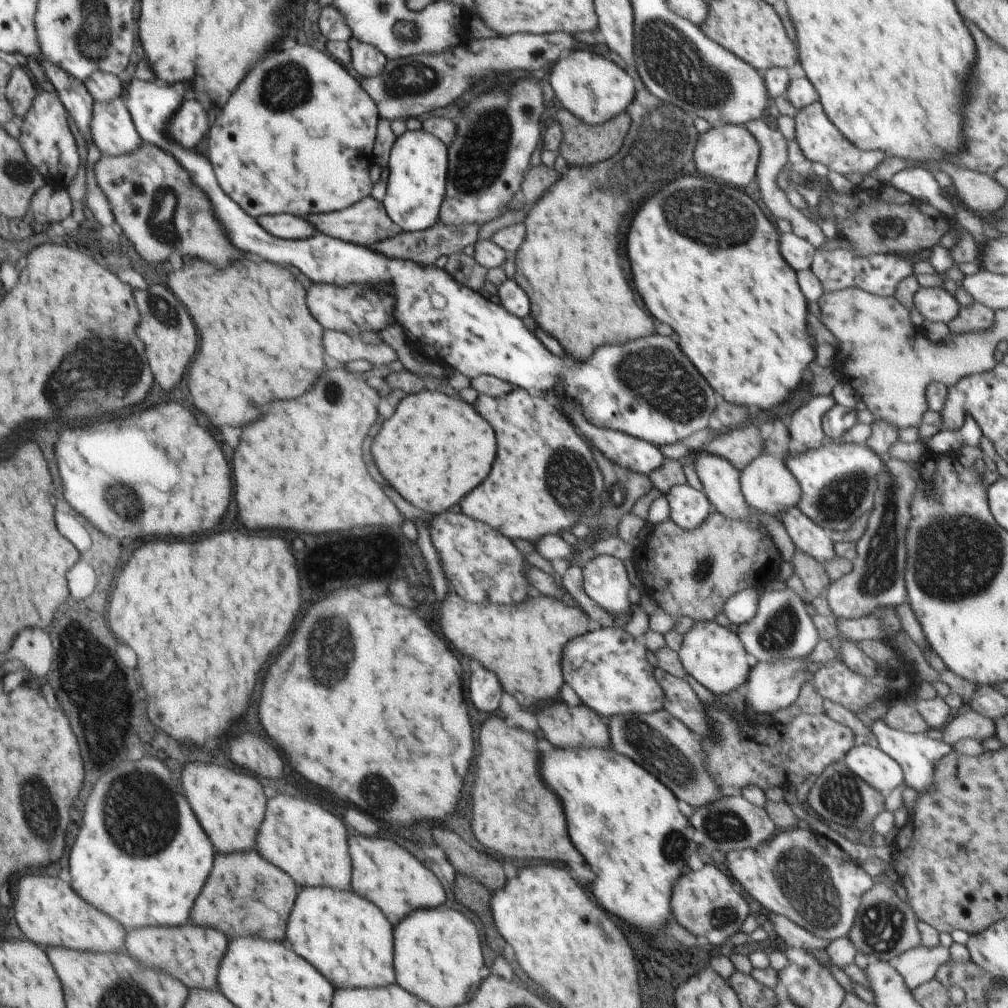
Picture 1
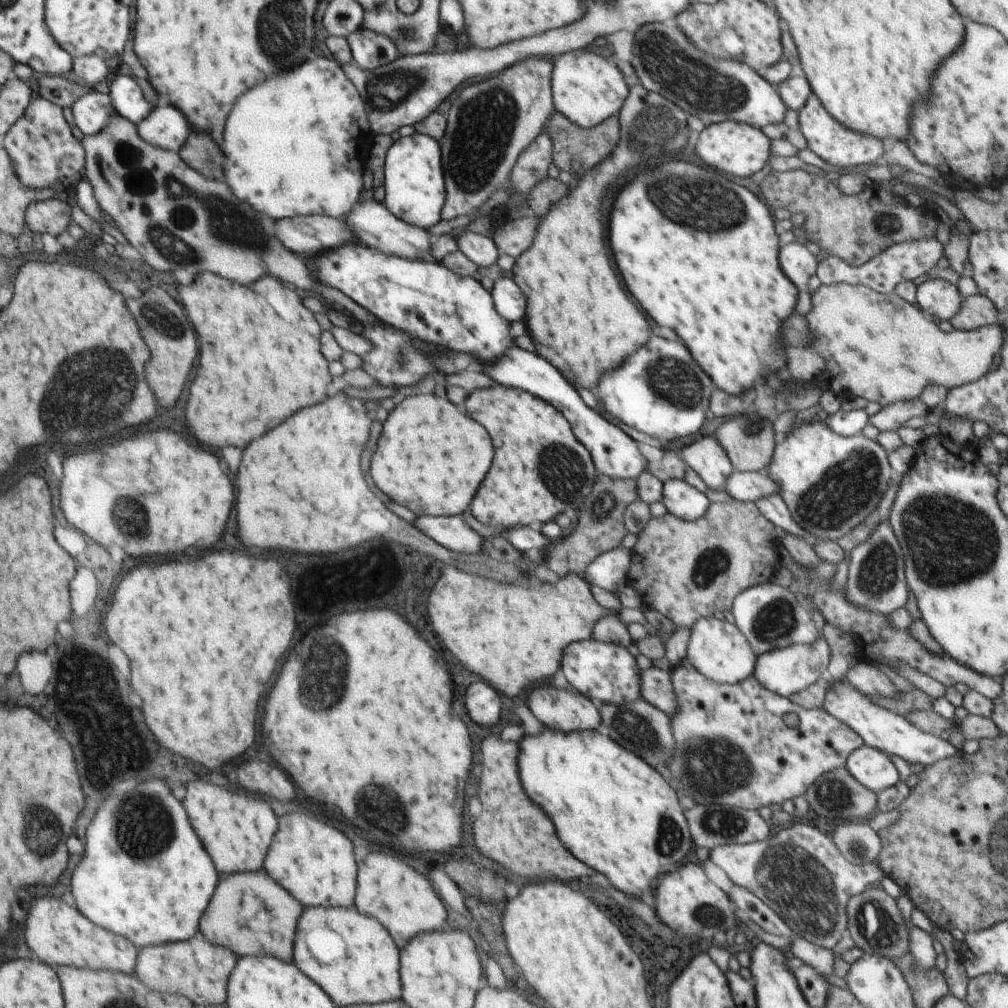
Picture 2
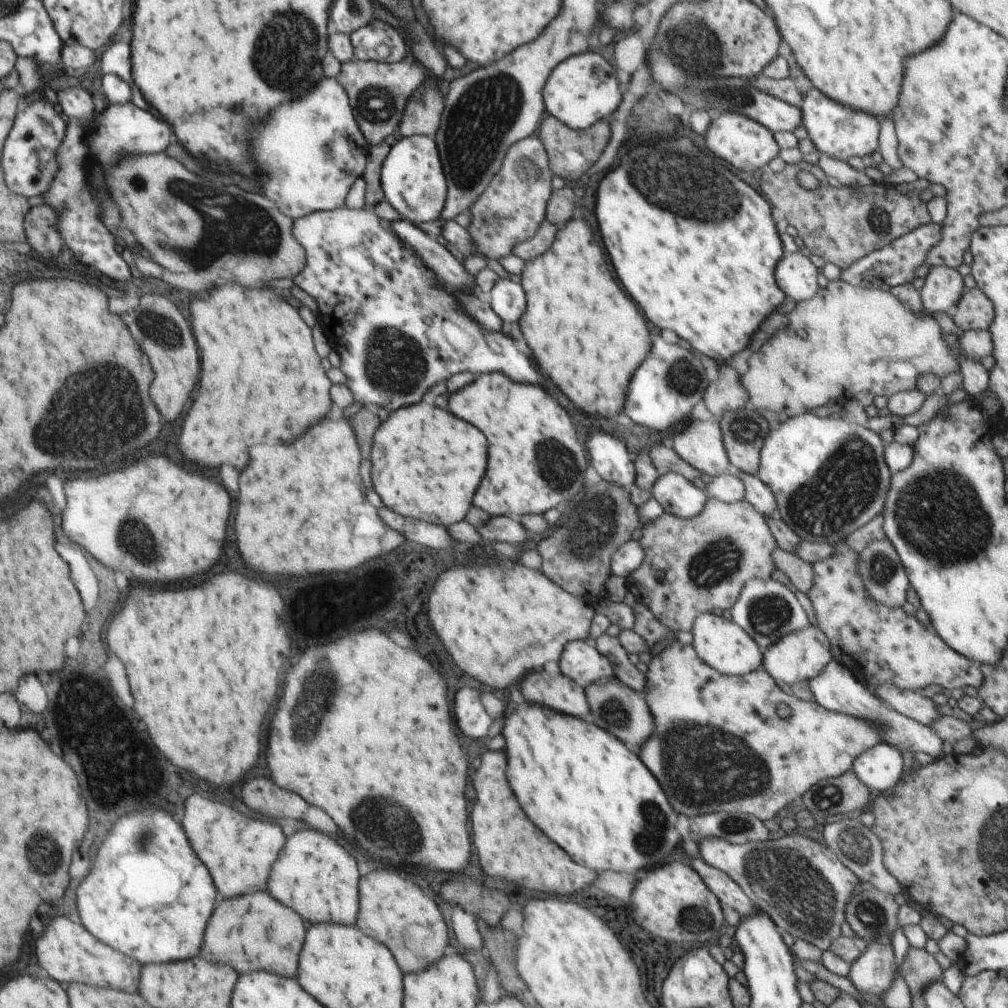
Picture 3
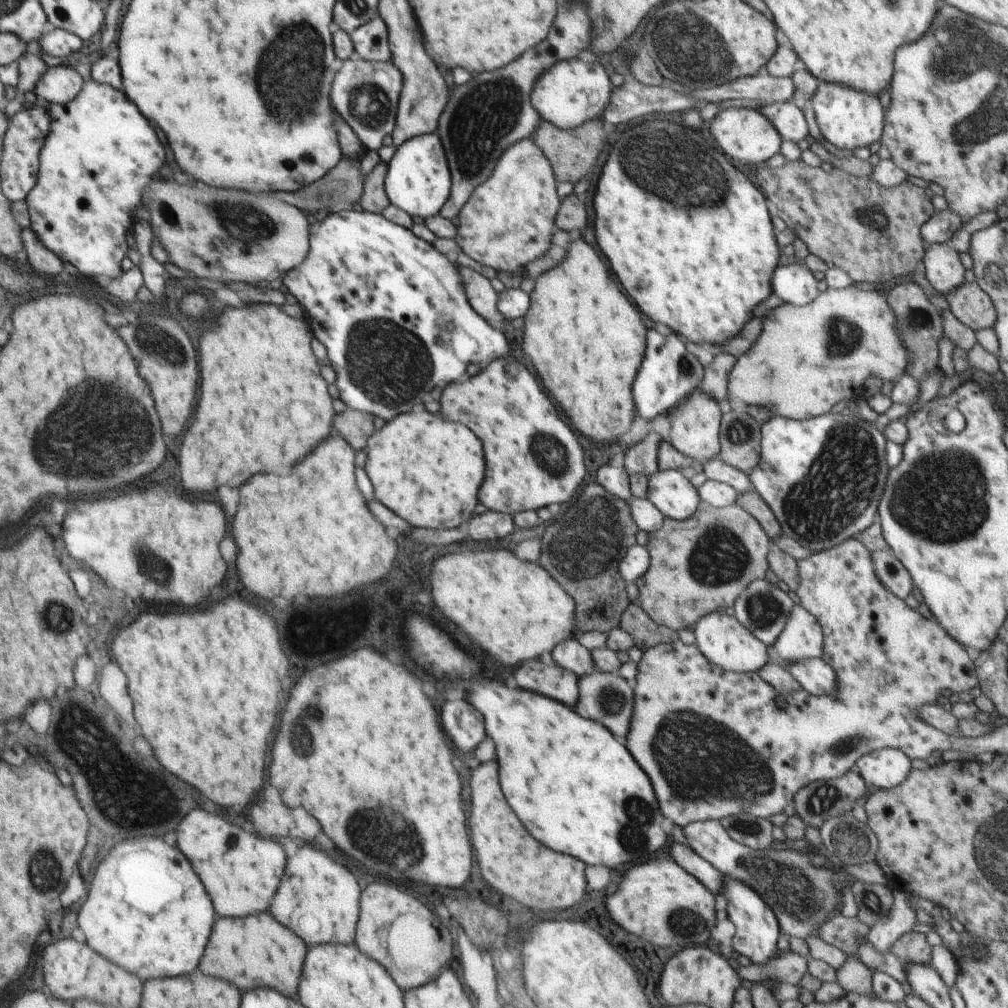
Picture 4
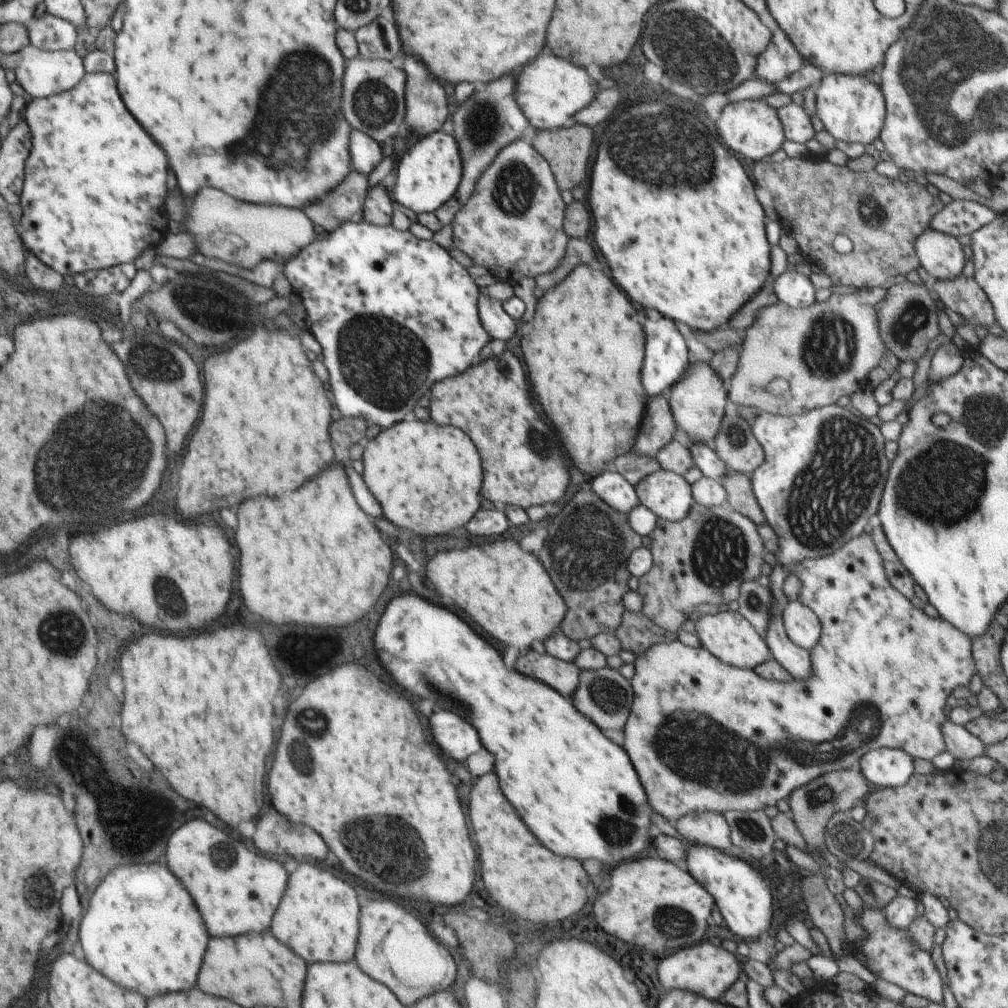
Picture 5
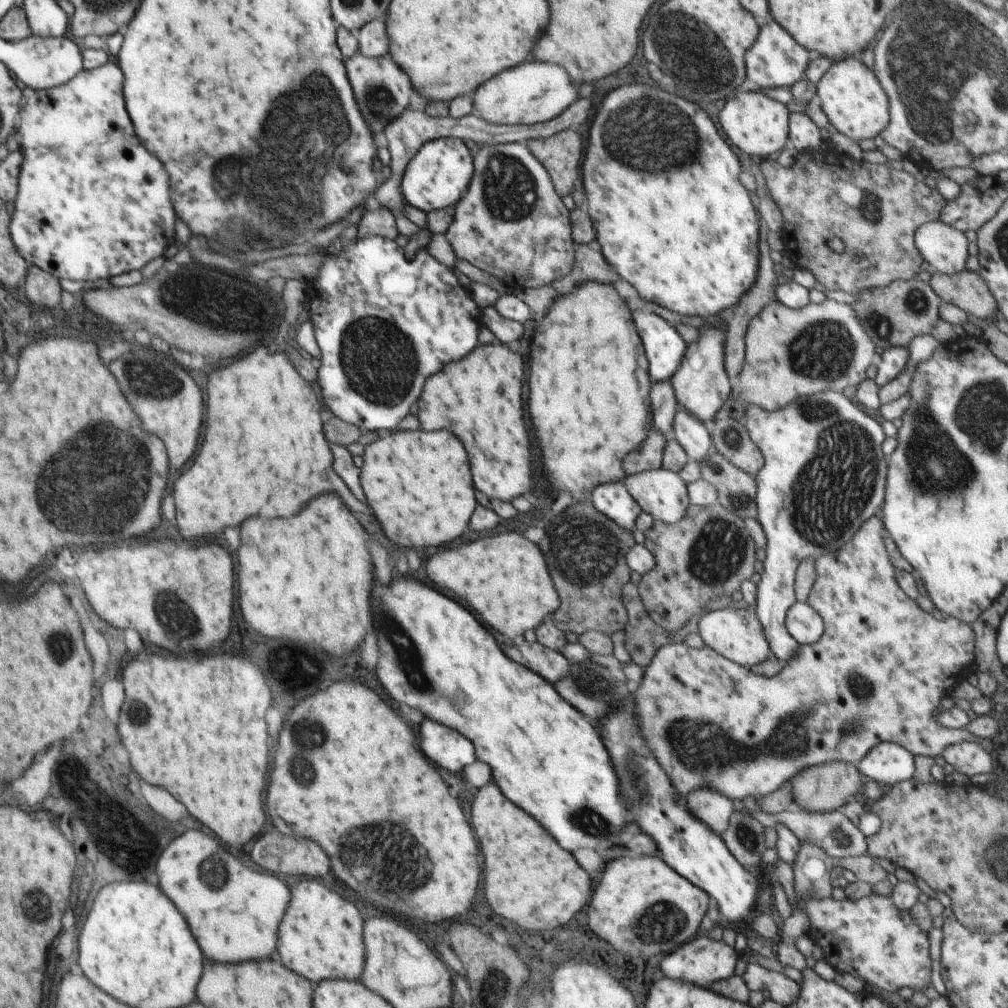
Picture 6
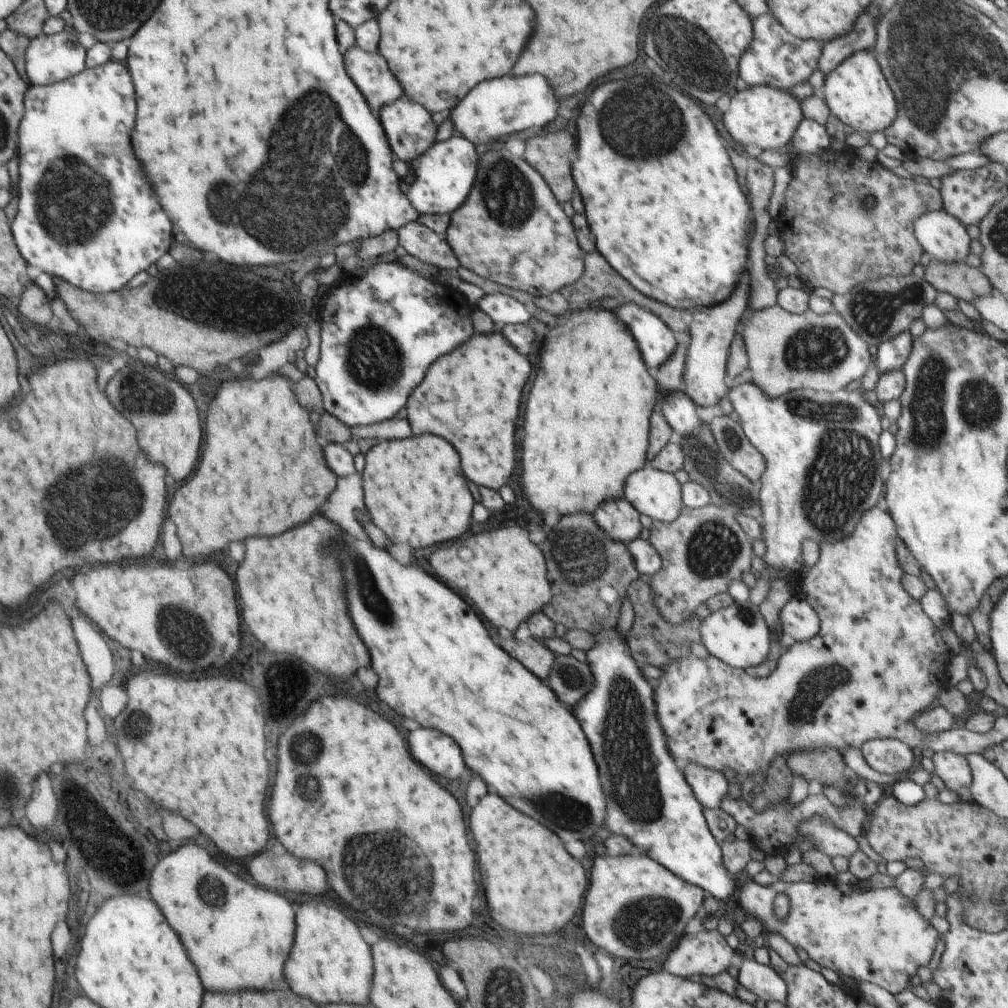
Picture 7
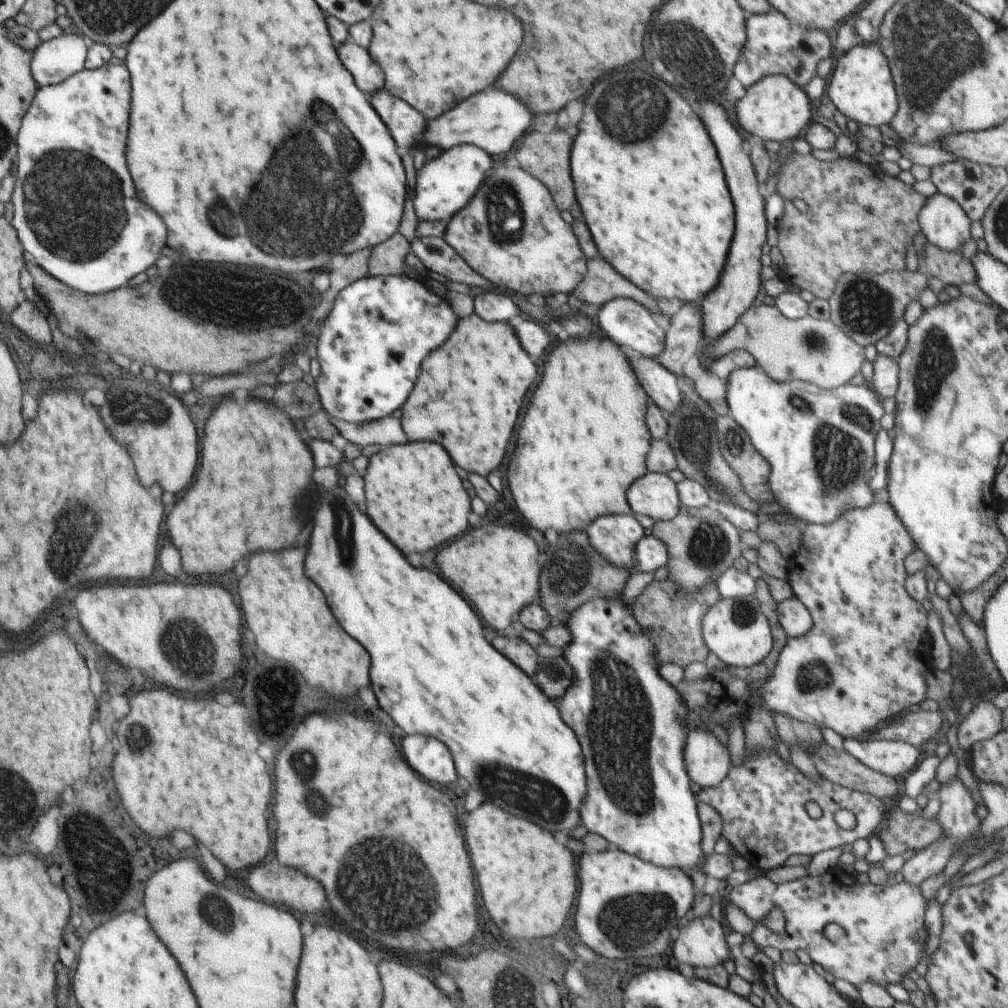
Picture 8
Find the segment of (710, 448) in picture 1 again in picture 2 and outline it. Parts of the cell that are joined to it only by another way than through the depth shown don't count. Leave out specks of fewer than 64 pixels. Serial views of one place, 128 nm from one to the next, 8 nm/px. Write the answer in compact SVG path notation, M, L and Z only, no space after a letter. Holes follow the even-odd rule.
M759 412L758 415L753 416L747 414L731 417L717 428L715 438L726 452L734 471L763 471L771 463L775 448L775 434L769 413Z

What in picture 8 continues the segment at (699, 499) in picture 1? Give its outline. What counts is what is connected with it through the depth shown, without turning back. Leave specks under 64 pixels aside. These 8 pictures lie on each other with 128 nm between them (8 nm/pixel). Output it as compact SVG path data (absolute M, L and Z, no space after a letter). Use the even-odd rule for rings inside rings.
M650 471L628 487L627 501L635 515L644 515L655 521L669 521L682 505L677 484L668 474Z

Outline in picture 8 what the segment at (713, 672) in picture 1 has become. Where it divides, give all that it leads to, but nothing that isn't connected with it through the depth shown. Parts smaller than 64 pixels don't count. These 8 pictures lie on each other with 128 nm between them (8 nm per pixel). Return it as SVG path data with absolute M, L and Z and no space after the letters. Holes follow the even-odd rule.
M755 595L731 599L722 597L703 616L701 627L706 646L728 667L751 667L762 663L773 647L769 620Z

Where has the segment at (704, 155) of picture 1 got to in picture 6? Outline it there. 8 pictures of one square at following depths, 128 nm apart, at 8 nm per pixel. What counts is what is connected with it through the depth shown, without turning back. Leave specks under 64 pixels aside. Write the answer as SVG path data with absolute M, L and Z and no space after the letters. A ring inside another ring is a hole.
M761 90L742 91L728 98L724 108L718 114L720 128L727 142L740 148L744 154L750 154L757 161L775 157L789 146L790 111L784 103L768 97Z

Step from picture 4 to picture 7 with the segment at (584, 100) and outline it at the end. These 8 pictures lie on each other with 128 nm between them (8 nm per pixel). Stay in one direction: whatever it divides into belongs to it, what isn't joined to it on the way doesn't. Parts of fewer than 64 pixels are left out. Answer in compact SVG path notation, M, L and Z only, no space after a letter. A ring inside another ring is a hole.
M536 74L536 76L524 76L524 78L512 78L512 76L504 76L504 78L496 78L496 80L486 80L482 84L478 84L460 104L450 111L450 120L456 129L456 136L464 137L466 140L477 144L485 144L487 147L499 145L497 142L500 138L504 139L518 133L540 131L543 127L552 122L557 116L556 98L548 88L548 82L544 76Z

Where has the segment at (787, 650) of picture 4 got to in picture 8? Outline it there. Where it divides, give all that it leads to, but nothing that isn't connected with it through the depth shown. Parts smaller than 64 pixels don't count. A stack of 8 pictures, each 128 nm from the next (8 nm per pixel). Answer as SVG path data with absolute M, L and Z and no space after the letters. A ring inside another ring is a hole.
M796 596L777 603L777 615L784 632L790 638L805 635L813 625L810 611Z

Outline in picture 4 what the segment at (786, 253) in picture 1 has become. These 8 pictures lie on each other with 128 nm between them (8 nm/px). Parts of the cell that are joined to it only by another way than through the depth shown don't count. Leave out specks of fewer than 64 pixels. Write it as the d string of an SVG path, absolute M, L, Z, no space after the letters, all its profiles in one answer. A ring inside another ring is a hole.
M795 263L789 266L780 264L775 268L773 276L774 278L771 278L772 290L784 303L807 305L820 293L818 281L805 263Z

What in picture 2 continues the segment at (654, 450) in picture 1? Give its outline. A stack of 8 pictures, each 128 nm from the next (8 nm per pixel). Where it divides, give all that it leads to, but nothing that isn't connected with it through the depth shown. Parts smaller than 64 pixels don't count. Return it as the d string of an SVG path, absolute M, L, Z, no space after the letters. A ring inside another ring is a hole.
M514 346L504 358L498 358L498 362L494 362L490 366L484 364L482 370L497 384L522 388L522 390L550 402L556 410L560 410L566 416L566 420L572 424L572 430L574 430L576 438L590 452L598 474L604 474L604 476L610 476L610 478L637 479L642 472L647 471L649 462L640 452L636 441L618 426L614 426L587 406L582 398L578 396L578 392L544 358L536 356L534 352L526 352L526 350Z

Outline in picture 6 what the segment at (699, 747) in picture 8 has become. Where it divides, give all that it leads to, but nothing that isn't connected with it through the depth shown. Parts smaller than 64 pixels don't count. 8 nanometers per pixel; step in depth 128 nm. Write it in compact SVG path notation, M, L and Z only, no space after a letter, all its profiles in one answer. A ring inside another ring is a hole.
M698 788L686 798L686 808L694 818L704 822L714 834L724 834L728 830L734 810L732 802L724 798L718 790Z

